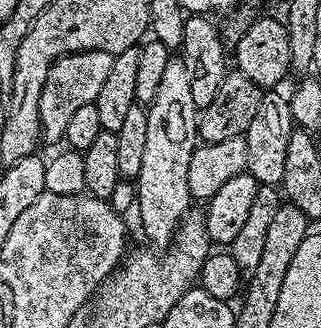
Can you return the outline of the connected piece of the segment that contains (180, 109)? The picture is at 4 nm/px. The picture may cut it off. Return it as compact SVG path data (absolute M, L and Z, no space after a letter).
M180 54L170 55L159 88L155 90L153 103L147 111L147 143L143 149L143 166L135 178L141 224L149 232L163 234L168 229L174 229L179 217L190 205L186 172L191 154L199 143L198 119L199 109L191 98L191 78L187 75L185 59Z

